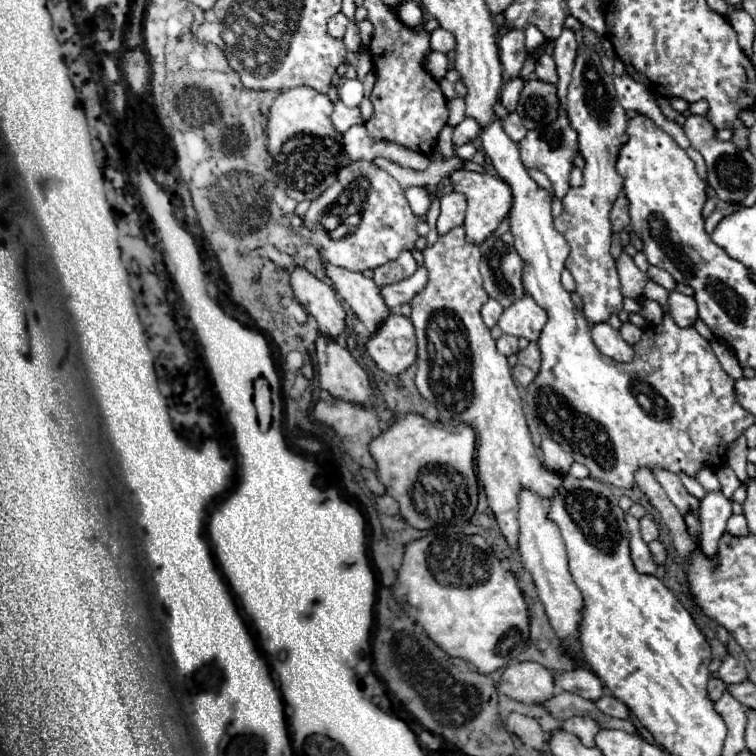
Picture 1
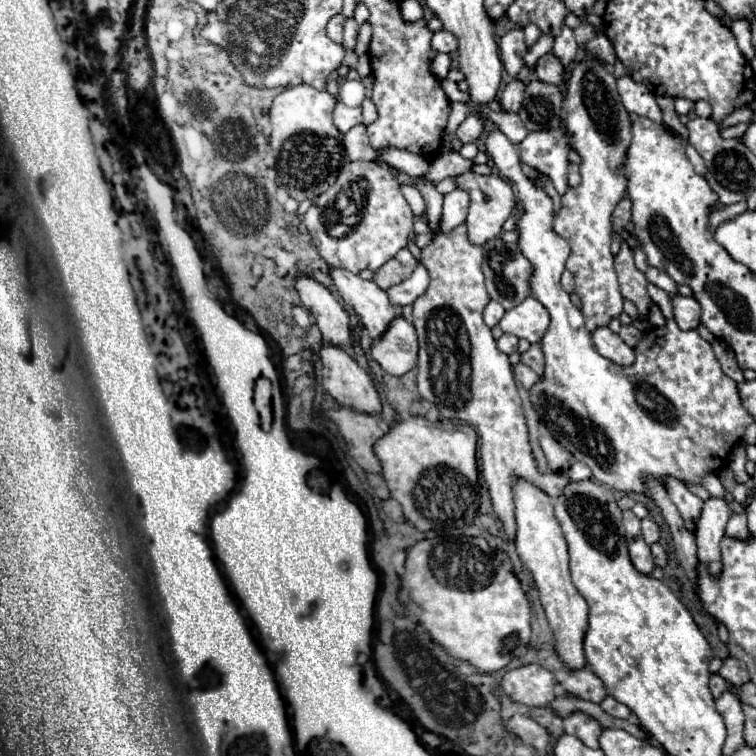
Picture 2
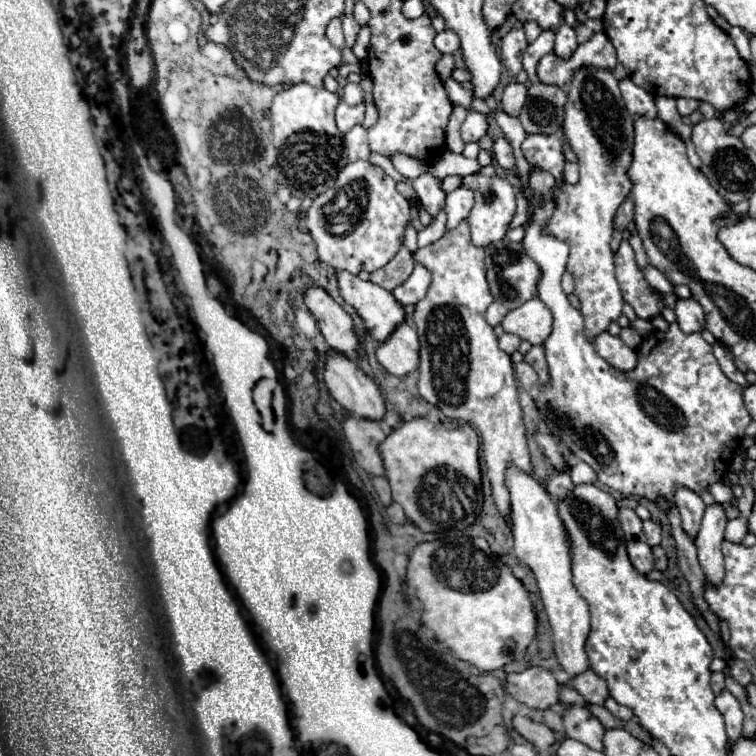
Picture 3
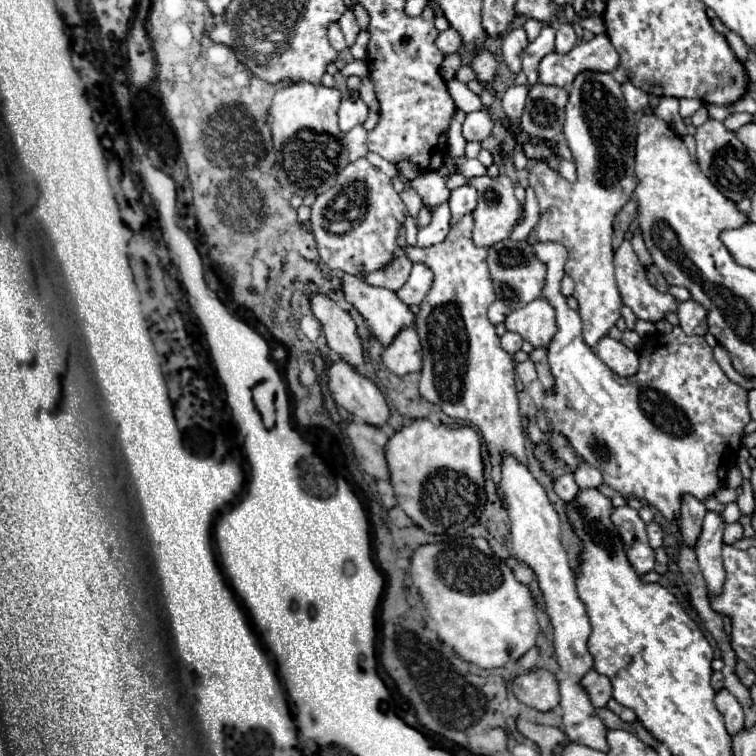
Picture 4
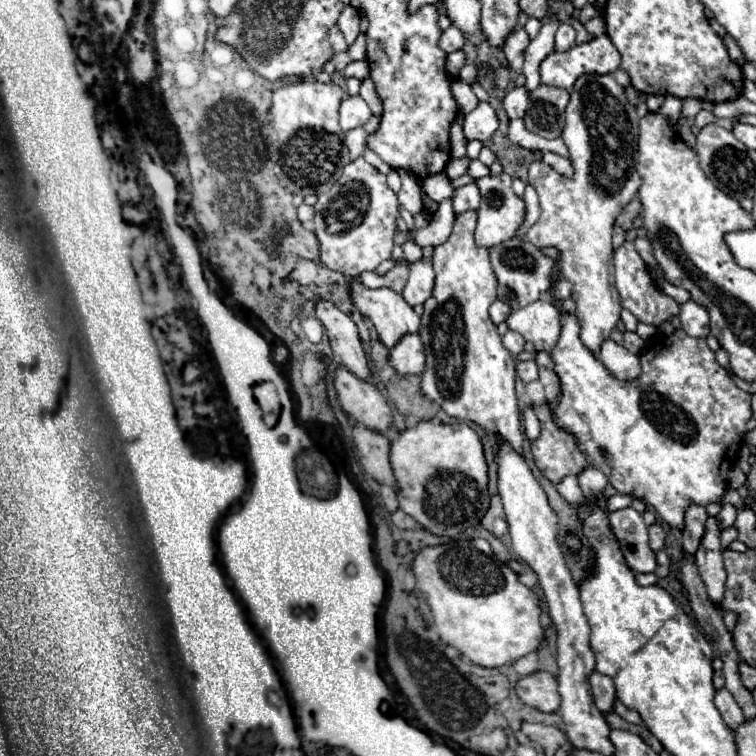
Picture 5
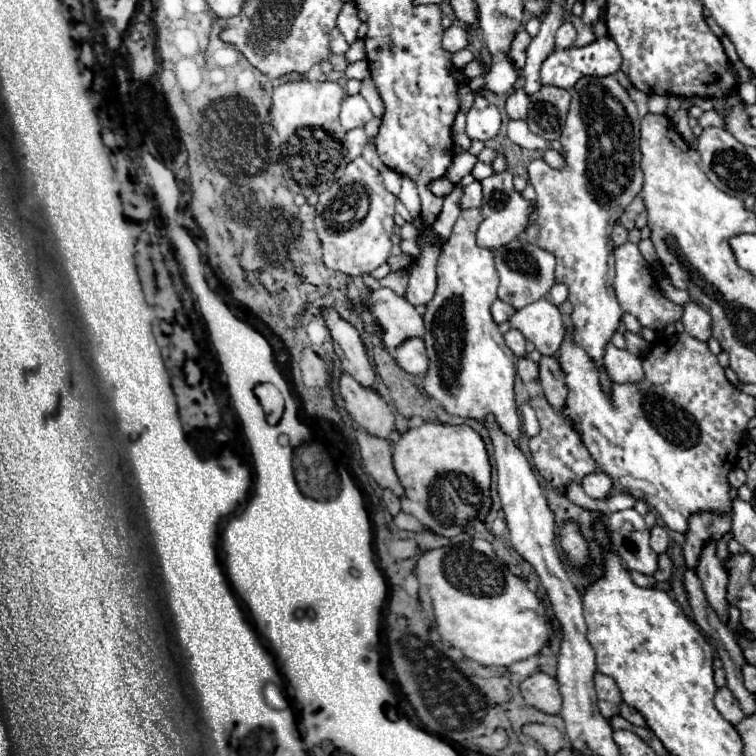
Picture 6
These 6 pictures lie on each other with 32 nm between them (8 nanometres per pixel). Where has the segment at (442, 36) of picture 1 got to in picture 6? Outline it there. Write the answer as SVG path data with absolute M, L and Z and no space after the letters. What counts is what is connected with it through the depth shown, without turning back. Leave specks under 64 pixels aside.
M452 24L442 38L442 48L448 52L458 52L462 48L466 48L468 44L468 32L464 32L464 28L460 28L460 24Z

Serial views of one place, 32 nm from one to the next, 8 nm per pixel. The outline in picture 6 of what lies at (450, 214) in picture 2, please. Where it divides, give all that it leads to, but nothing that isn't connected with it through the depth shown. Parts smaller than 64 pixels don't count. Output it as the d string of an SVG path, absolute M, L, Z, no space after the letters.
M474 180L472 184L464 186L462 190L462 198L460 198L460 208L462 210L468 210L468 208L480 208L480 182Z

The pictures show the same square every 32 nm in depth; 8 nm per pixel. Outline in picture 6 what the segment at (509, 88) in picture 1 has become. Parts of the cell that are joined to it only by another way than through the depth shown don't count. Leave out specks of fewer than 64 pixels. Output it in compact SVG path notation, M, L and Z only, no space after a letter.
M520 88L520 90L512 90L506 98L506 112L510 118L520 118L526 120L526 112L528 112L528 94Z

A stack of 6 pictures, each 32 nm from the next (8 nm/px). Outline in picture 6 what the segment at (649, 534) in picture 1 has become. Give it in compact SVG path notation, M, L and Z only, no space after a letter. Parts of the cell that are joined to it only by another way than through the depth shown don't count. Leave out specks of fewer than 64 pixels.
M654 526L650 530L650 546L654 552L666 552L666 546L668 546L668 532L662 528L662 526Z

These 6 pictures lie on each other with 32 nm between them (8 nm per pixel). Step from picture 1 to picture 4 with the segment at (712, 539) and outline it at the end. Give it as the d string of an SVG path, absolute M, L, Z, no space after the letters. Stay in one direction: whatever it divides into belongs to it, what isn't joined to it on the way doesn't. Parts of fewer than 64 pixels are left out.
M708 510L704 516L702 532L696 542L696 556L698 564L702 568L702 574L706 578L706 586L710 594L720 594L720 588L724 584L724 566L722 566L722 534L724 534L726 522L722 518L722 512Z

